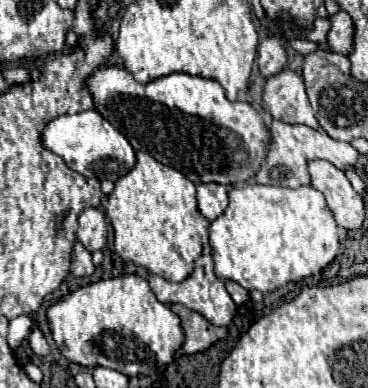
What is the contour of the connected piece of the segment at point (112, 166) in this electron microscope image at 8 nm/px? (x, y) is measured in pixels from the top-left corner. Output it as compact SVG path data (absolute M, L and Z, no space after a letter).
M96 109L80 111L76 115L62 115L50 121L42 133L42 141L44 141L44 147L60 155L70 169L78 171L88 179L96 177L100 181L104 179L118 181L136 165L136 153L130 141Z

